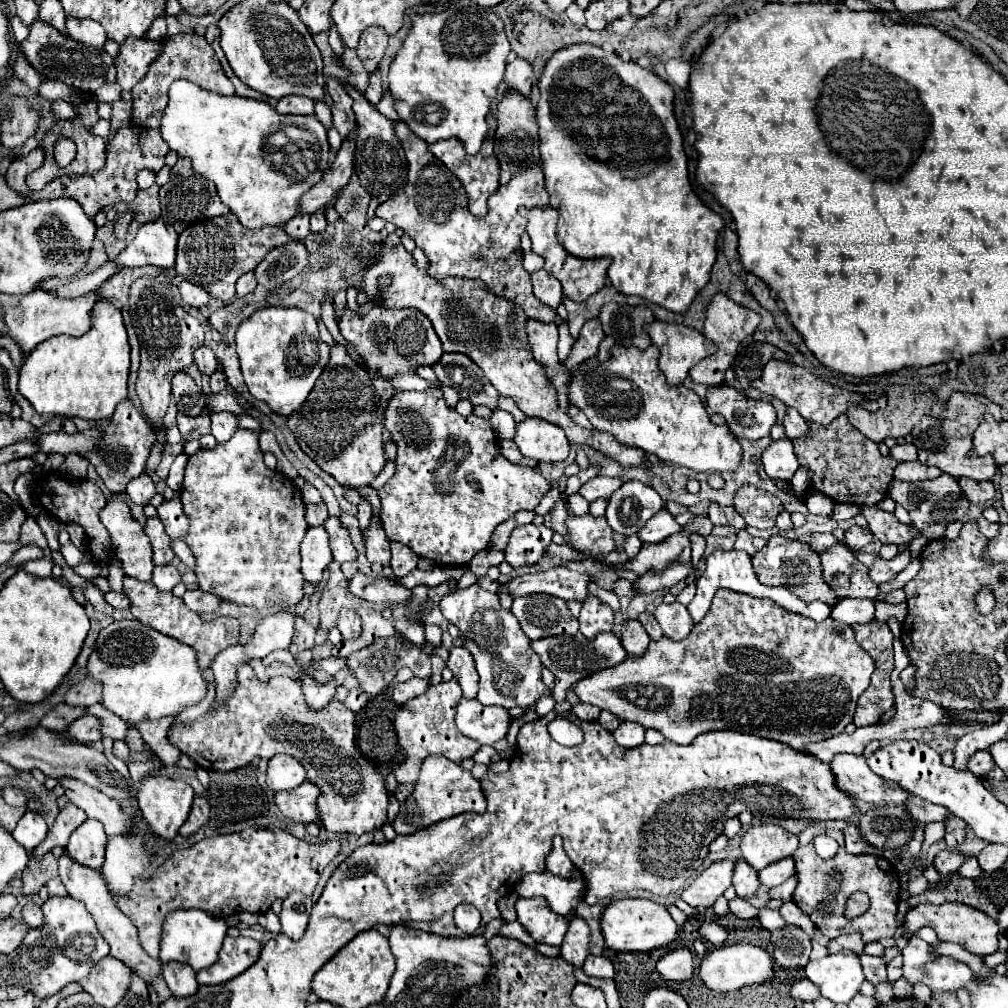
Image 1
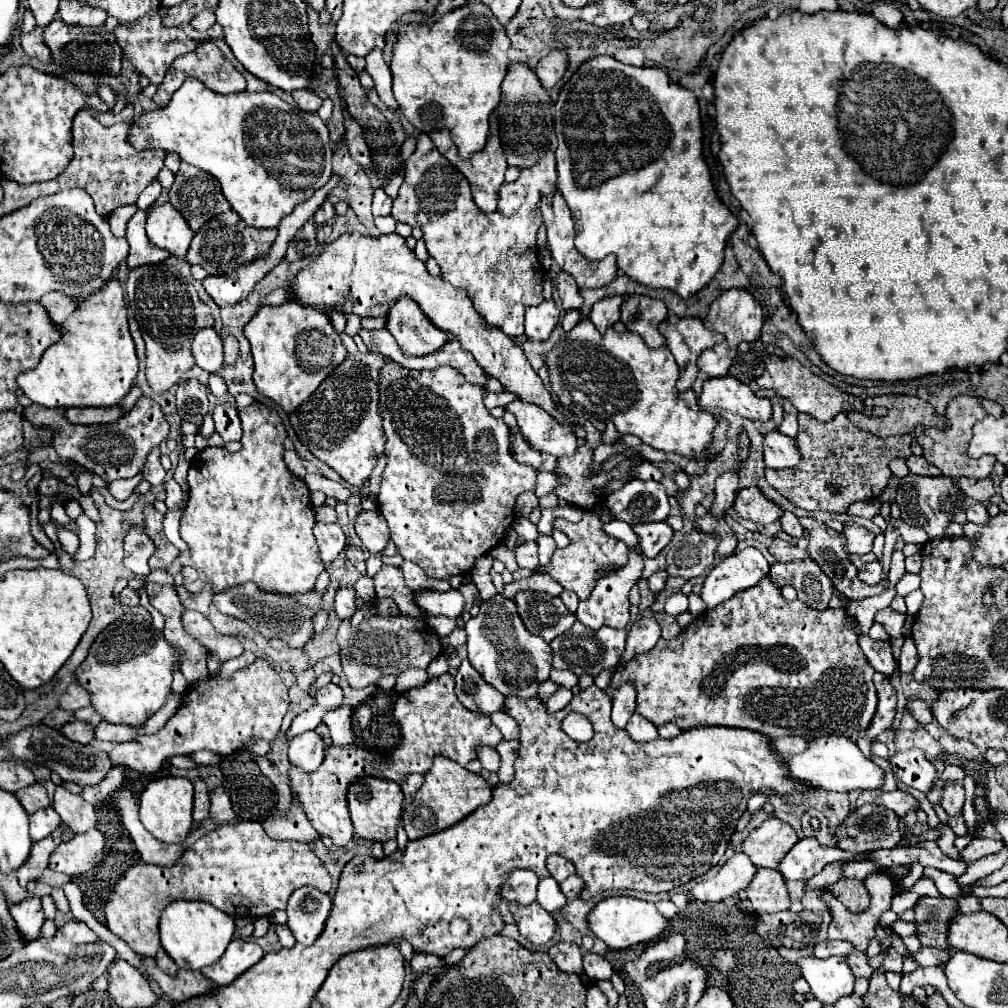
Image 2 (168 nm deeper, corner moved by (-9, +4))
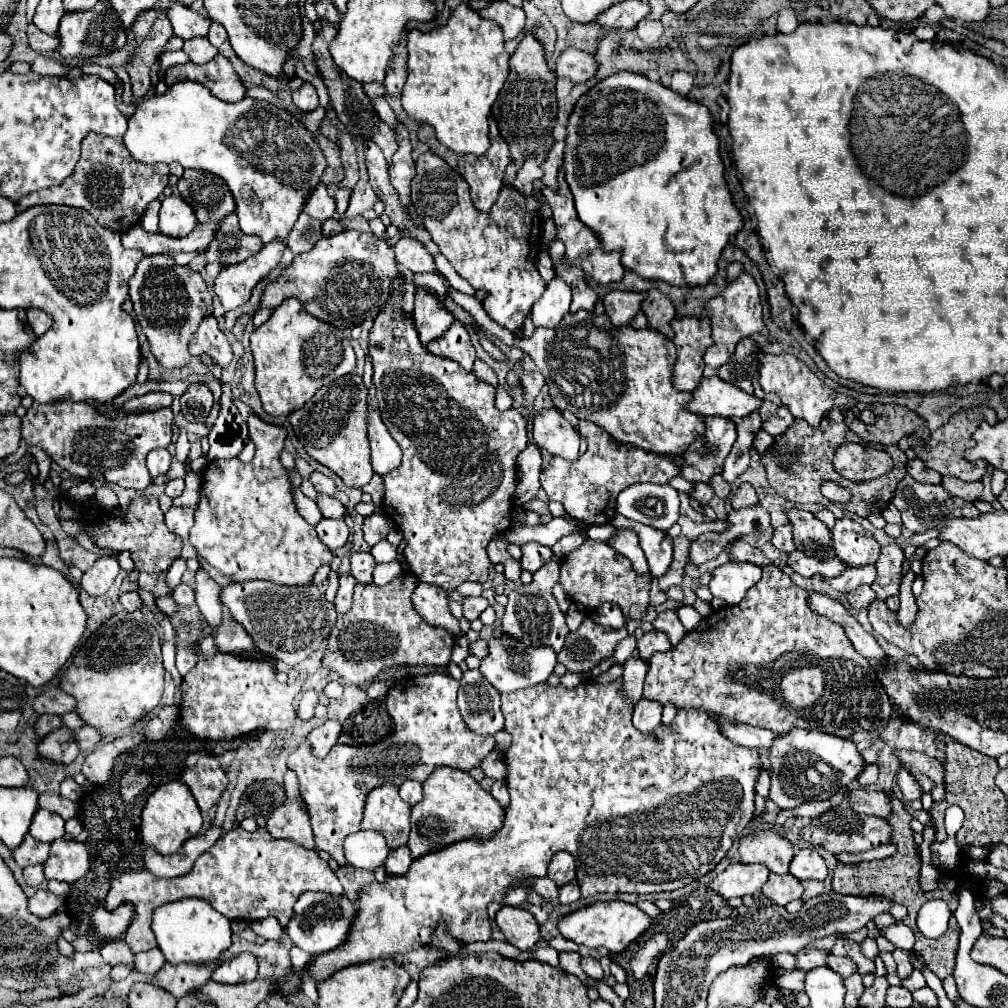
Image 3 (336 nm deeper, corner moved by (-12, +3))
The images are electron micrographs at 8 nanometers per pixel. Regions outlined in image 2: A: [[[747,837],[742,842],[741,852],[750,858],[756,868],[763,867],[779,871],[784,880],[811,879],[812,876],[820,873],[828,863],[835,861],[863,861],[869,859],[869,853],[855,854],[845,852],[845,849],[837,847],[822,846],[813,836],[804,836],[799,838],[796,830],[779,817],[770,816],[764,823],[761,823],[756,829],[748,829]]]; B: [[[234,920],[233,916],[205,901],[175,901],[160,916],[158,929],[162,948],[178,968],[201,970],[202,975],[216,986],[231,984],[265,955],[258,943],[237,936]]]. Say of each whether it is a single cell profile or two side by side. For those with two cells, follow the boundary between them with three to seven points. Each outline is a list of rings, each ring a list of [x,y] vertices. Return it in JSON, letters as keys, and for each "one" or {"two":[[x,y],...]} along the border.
{"A":{"two":[[799,838],[777,864],[777,869]]},"B":{"two":[[237,936],[229,942],[217,960],[200,969]]}}

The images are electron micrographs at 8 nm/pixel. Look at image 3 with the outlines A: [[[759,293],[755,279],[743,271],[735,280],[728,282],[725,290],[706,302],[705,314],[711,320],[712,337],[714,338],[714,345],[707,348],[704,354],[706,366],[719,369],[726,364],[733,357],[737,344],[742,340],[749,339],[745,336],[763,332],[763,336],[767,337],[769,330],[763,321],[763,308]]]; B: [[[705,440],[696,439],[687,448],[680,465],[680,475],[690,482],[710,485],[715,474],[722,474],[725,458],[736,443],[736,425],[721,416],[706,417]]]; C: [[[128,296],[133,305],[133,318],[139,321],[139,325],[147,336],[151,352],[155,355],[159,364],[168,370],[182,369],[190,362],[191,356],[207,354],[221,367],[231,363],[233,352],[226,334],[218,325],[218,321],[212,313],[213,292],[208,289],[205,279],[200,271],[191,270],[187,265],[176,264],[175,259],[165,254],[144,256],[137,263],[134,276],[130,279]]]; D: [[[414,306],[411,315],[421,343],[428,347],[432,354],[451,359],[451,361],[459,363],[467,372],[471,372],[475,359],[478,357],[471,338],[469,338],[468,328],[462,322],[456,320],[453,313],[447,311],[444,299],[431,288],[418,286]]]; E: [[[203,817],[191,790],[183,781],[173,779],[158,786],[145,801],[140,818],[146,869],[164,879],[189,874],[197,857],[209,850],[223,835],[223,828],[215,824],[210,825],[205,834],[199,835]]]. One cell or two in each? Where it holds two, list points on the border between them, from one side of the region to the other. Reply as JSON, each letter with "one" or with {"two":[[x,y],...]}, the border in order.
{"A":"one","B":"one","C":{"two":[[210,314],[198,324],[190,335],[187,350],[192,355]]},"D":{"two":[[455,319],[441,335],[428,346]]},"E":{"two":[[198,835],[189,837],[177,850],[170,854],[159,853],[152,848],[144,847]]}}

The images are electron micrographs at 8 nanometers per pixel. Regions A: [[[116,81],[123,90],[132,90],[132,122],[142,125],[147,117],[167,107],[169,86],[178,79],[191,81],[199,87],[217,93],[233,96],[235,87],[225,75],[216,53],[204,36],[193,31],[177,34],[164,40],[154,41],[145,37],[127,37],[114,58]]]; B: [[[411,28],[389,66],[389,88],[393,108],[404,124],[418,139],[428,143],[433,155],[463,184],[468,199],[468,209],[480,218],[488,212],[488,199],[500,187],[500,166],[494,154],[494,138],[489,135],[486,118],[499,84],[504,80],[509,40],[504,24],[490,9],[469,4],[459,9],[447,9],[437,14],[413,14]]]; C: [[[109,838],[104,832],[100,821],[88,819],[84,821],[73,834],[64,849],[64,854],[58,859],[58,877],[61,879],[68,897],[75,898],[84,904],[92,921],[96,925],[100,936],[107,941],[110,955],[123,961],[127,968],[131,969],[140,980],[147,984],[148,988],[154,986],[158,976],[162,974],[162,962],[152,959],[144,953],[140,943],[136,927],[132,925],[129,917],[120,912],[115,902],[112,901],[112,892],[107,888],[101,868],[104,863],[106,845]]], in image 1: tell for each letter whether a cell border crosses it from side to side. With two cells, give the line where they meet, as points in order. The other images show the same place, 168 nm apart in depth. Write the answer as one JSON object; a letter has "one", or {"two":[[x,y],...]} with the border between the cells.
{"A":{"two":[[164,40],[162,51],[149,66],[146,74],[132,89]]},"B":{"two":[[488,134],[474,154],[469,154],[455,137],[439,139],[428,144]]},"C":{"two":[[64,854],[84,866],[100,871]]}}

